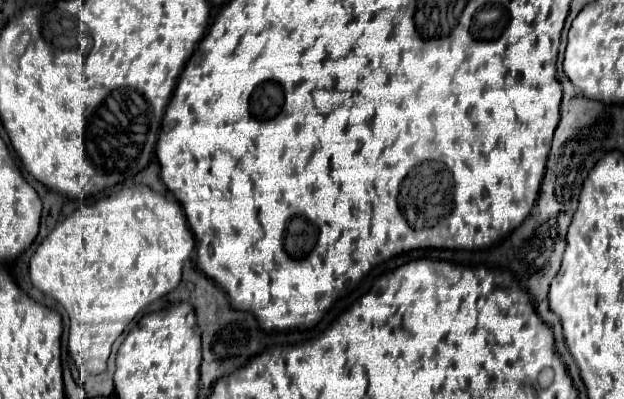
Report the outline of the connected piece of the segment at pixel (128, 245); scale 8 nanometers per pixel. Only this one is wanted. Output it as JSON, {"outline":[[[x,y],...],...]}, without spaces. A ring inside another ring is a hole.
{"outline":[[[145,185],[123,187],[115,195],[94,203],[84,204],[59,223],[45,241],[37,247],[29,263],[31,283],[53,297],[69,317],[67,349],[77,365],[83,363],[89,375],[99,375],[107,367],[113,341],[125,331],[133,317],[157,301],[159,297],[173,291],[181,281],[183,263],[191,259],[195,248],[193,235],[189,231],[185,213],[177,201],[171,201]]]}

